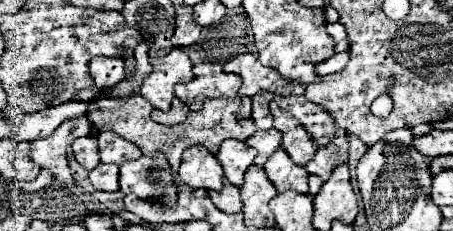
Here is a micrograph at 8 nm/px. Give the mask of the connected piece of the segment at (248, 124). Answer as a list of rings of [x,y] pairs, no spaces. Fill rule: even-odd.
[[[101,91],[97,95],[97,101],[89,103],[87,119],[99,129],[99,131],[113,131],[121,135],[123,139],[135,143],[143,155],[157,155],[163,153],[171,171],[177,173],[181,153],[191,145],[203,145],[213,155],[219,149],[219,145],[225,139],[237,139],[245,141],[249,135],[257,131],[253,119],[251,119],[251,99],[243,95],[235,97],[221,97],[221,99],[207,99],[201,111],[193,111],[187,115],[187,119],[179,125],[157,125],[151,117],[151,105],[141,95],[131,95],[129,99],[109,99],[109,91]]]

